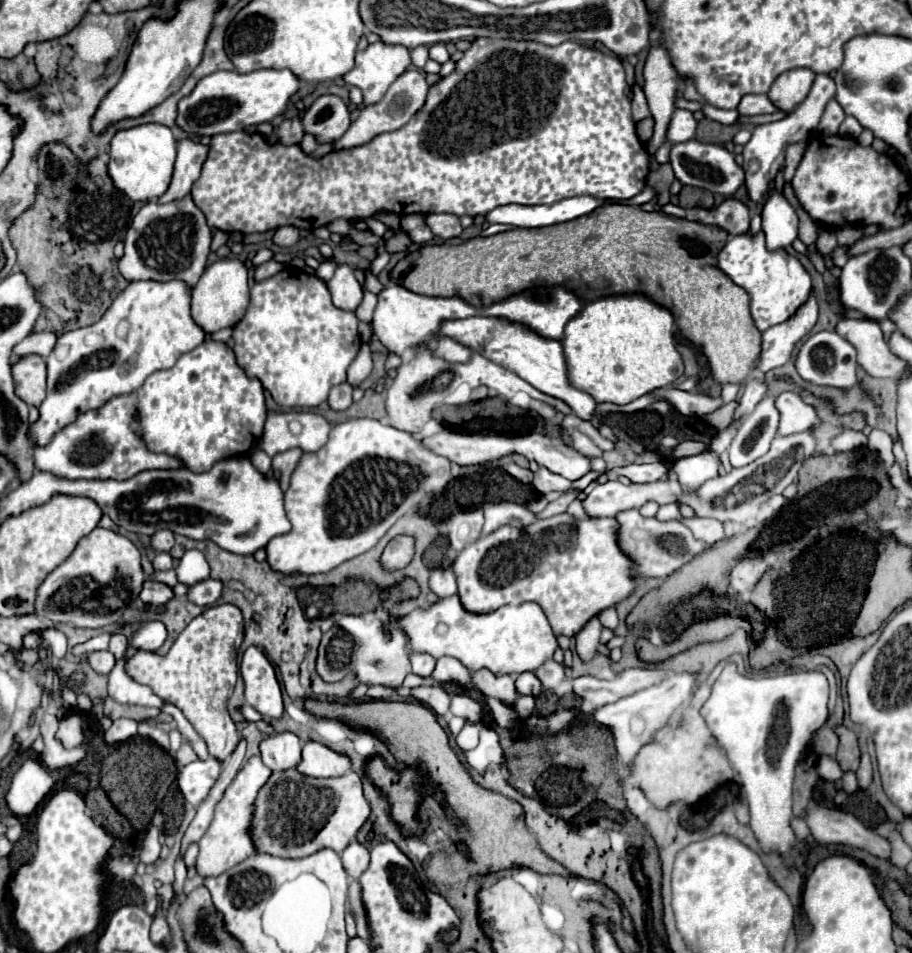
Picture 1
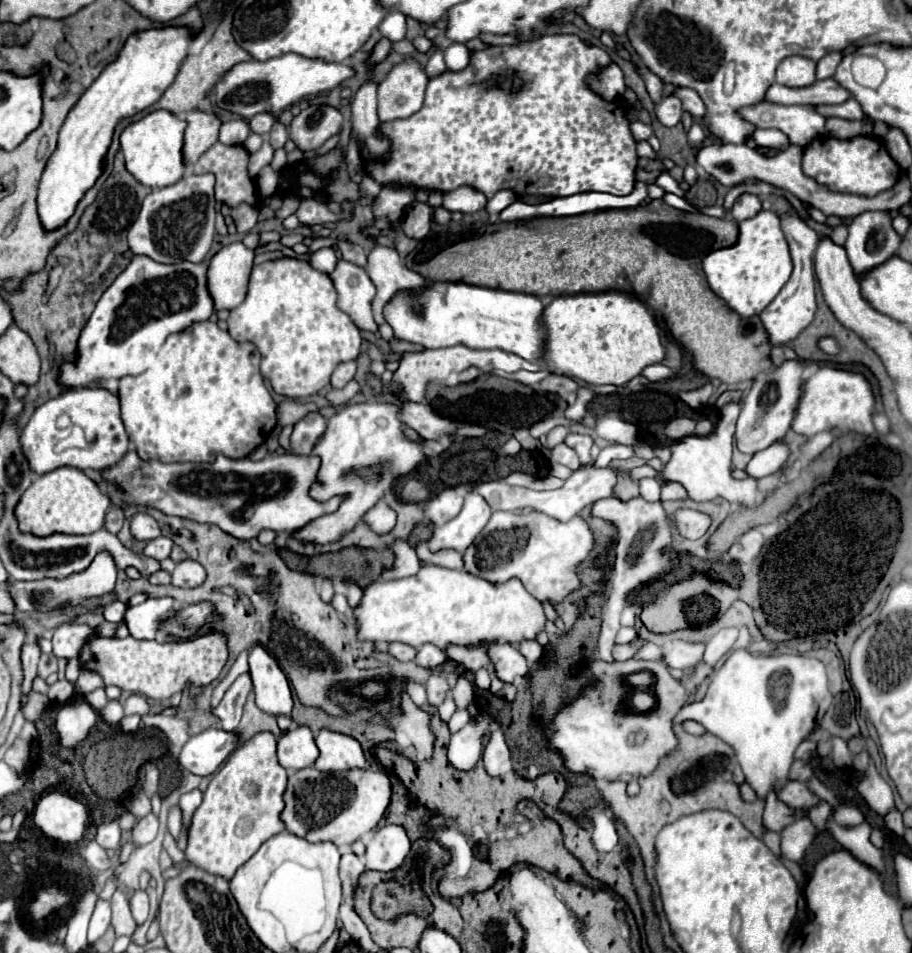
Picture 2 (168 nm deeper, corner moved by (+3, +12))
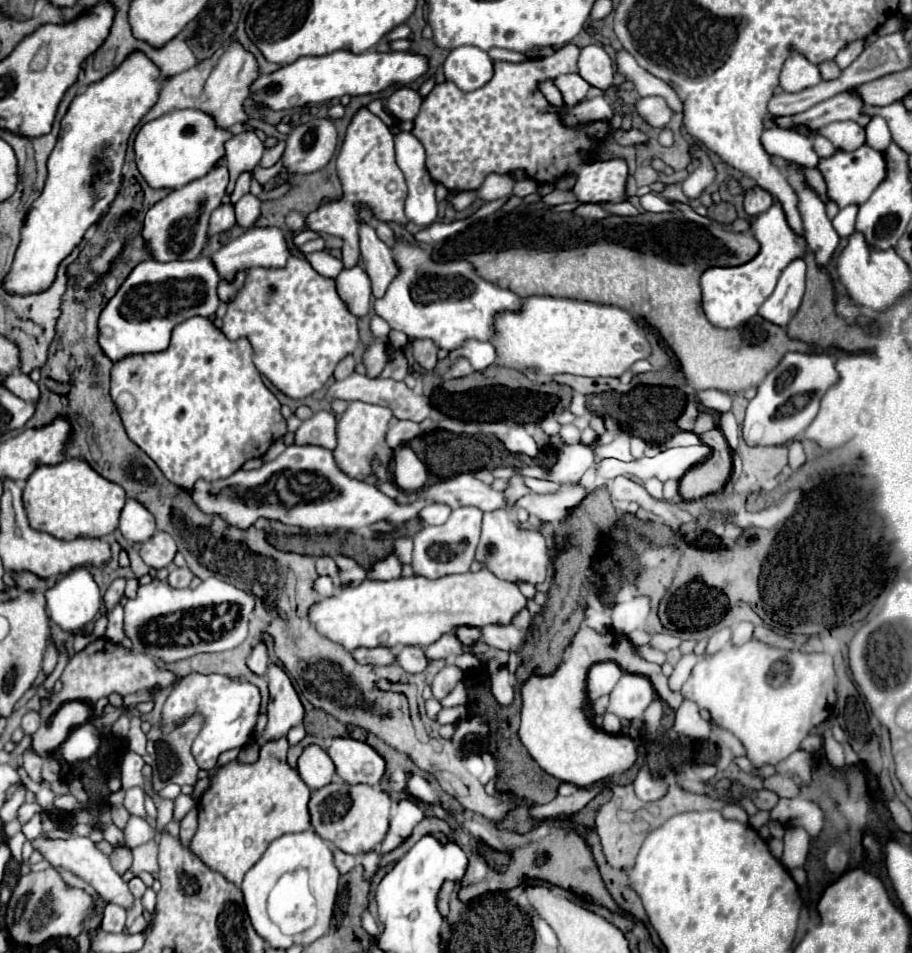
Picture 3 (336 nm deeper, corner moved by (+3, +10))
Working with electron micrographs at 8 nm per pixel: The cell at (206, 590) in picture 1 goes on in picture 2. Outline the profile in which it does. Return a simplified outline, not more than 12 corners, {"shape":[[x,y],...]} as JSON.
{"shape":[[195,560],[175,566],[173,586],[195,588],[203,584],[205,570]]}

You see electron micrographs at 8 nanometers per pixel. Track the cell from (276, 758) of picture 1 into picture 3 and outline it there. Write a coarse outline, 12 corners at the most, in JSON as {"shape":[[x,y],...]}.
{"shape":[[309,744],[299,760],[301,780],[317,790],[335,770],[327,752]]}

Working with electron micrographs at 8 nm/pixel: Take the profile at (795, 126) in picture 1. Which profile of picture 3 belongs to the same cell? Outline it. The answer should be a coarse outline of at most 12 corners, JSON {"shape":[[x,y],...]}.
{"shape":[[863,40],[845,46],[833,60],[843,70],[861,54]]}

